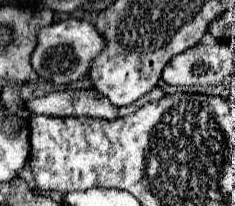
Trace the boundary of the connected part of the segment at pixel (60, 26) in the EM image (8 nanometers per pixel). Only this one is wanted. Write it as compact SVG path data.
M64 19L40 31L38 47L32 53L32 67L44 81L52 81L54 85L70 85L88 77L92 59L104 51L104 47L106 39L92 23L80 19Z

